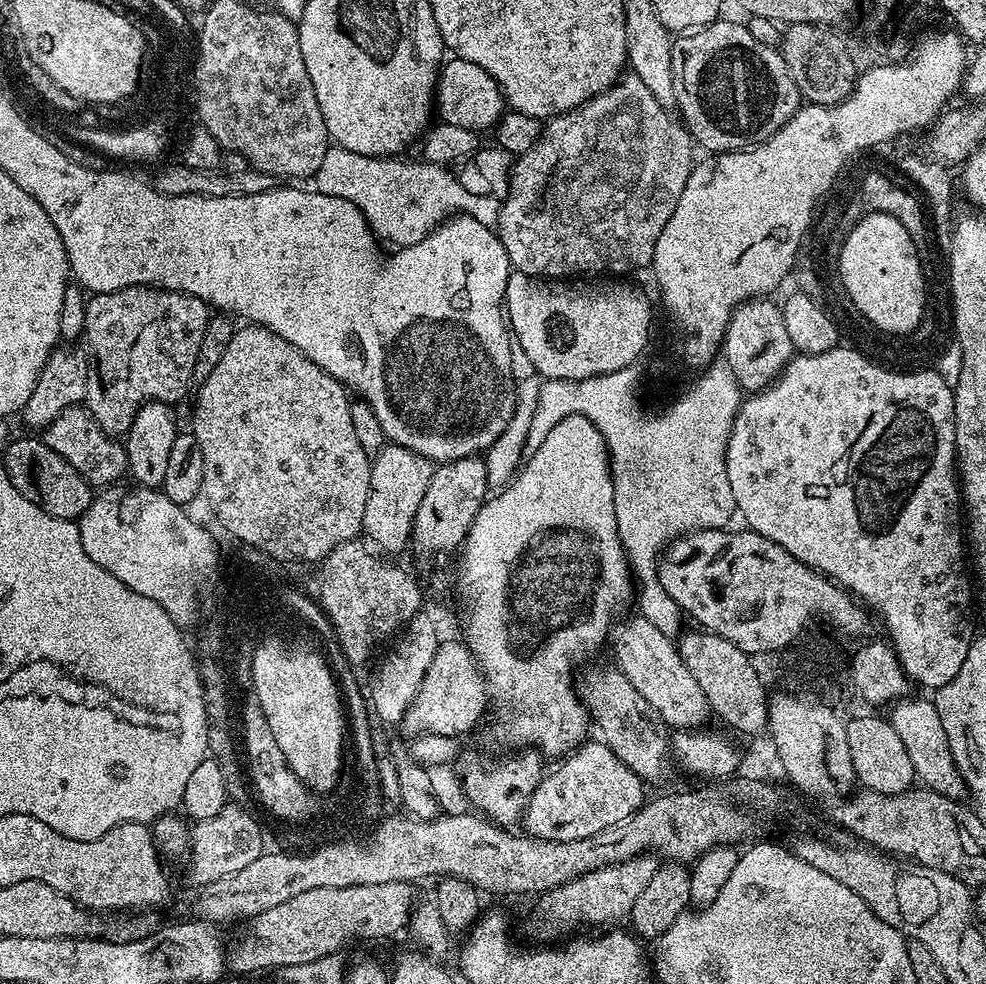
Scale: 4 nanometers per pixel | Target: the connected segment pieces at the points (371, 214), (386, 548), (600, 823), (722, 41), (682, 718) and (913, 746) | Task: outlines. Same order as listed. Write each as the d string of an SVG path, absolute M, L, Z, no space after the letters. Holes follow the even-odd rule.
M330 146L326 157L314 177L315 189L327 196L344 198L358 206L360 212L366 217L369 228L381 240L388 240L395 247L408 247L424 241L432 231L435 231L445 220L453 215L466 215L488 227L495 227L500 216L501 201L491 195L473 194L463 189L459 177L447 167L431 164L425 160L418 162L402 162L403 159L395 157L376 157L355 154L339 146Z
M388 442L371 461L370 467L372 473L368 483L363 535L368 535L373 540L371 543L381 553L400 552L404 547L409 547L412 523L418 514L418 506L422 506L426 486L430 486L430 478L434 471L433 461L420 456L414 450L403 448L400 444Z
M581 743L571 755L564 758L569 760L562 761L553 772L551 769L541 779L522 817L522 828L527 835L562 842L570 842L574 838L590 838L590 834L598 834L598 830L620 824L644 807L644 781L605 744L588 743Z
M721 18L695 32L680 34L672 45L672 69L674 82L672 89L676 94L675 107L693 141L712 154L721 152L739 152L746 148L755 148L763 140L769 140L773 134L792 115L802 107L802 97L779 48L765 46L750 34L747 23L735 24L732 20Z
M633 614L629 620L615 625L610 633L610 648L616 651L615 667L626 674L626 678L654 706L664 723L672 730L696 730L707 716L710 716L708 699L702 694L702 686L690 674L682 662L680 649L673 637L662 634L658 626L646 622L646 618ZM680 728L680 729L676 729Z
M897 699L891 705L892 713L887 713L886 719L894 726L894 734L902 738L902 746L906 746L906 754L910 754L910 762L916 771L916 780L932 792L959 801L963 797L960 795L965 795L966 792L964 779L952 757L946 730L940 721L940 712L931 699L912 699Z

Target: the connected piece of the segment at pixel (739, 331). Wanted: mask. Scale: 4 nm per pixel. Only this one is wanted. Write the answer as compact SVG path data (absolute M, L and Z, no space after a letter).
M757 298L738 305L732 312L728 329L724 331L722 360L745 393L763 392L775 382L794 355L790 333L786 330L786 322L782 322L780 310L781 305L775 304L772 298Z

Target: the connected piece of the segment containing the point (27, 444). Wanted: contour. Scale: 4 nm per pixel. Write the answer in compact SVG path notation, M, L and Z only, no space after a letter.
M13 439L8 447L3 449L2 456L4 456L2 467L6 470L14 490L18 490L18 494L30 498L30 502L34 502L42 510L46 510L46 514L50 514L54 518L76 522L92 505L93 485L84 480L82 474L78 474L78 470L74 470L74 466L70 466L70 462L66 462L66 458L62 458L62 454L50 450L50 446L45 444L43 439Z

